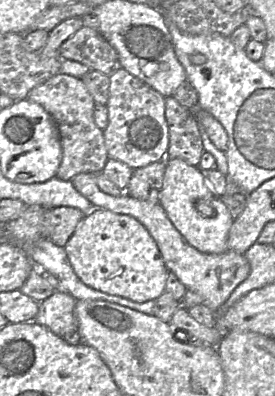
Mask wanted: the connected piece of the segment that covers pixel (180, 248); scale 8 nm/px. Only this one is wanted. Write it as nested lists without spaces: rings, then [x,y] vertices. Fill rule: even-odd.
[[[80,173],[71,179],[71,183],[94,207],[132,216],[144,225],[155,240],[167,269],[174,273],[188,290],[198,293],[203,298],[202,304],[212,311],[217,311],[235,288],[248,277],[250,265],[244,254],[232,250],[220,254],[198,251],[175,228],[159,202],[138,200],[126,192],[117,197],[106,194],[97,185],[97,174],[99,173]]]

